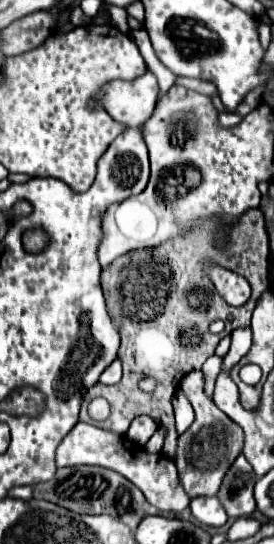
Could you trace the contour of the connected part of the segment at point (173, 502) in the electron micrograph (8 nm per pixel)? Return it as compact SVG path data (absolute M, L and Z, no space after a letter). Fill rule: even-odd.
M76 423L56 449L56 467L76 467L76 465L98 465L120 473L122 477L132 481L144 493L146 501L162 513L180 513L190 503L190 497L182 489L176 465L170 457L166 457L164 453L148 455L142 447L130 445L126 439L122 439L120 443L118 433L106 433L104 429L98 429L88 423Z

